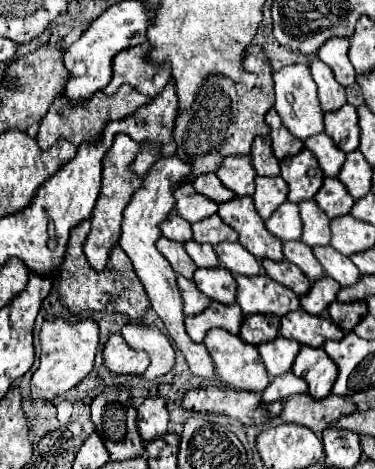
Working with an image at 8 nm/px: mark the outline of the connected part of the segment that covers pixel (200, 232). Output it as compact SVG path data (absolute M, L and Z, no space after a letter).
M210 215L208 219L194 223L192 231L194 231L194 241L198 241L198 243L216 245L222 241L238 241L236 231L232 227L224 225L218 215Z

